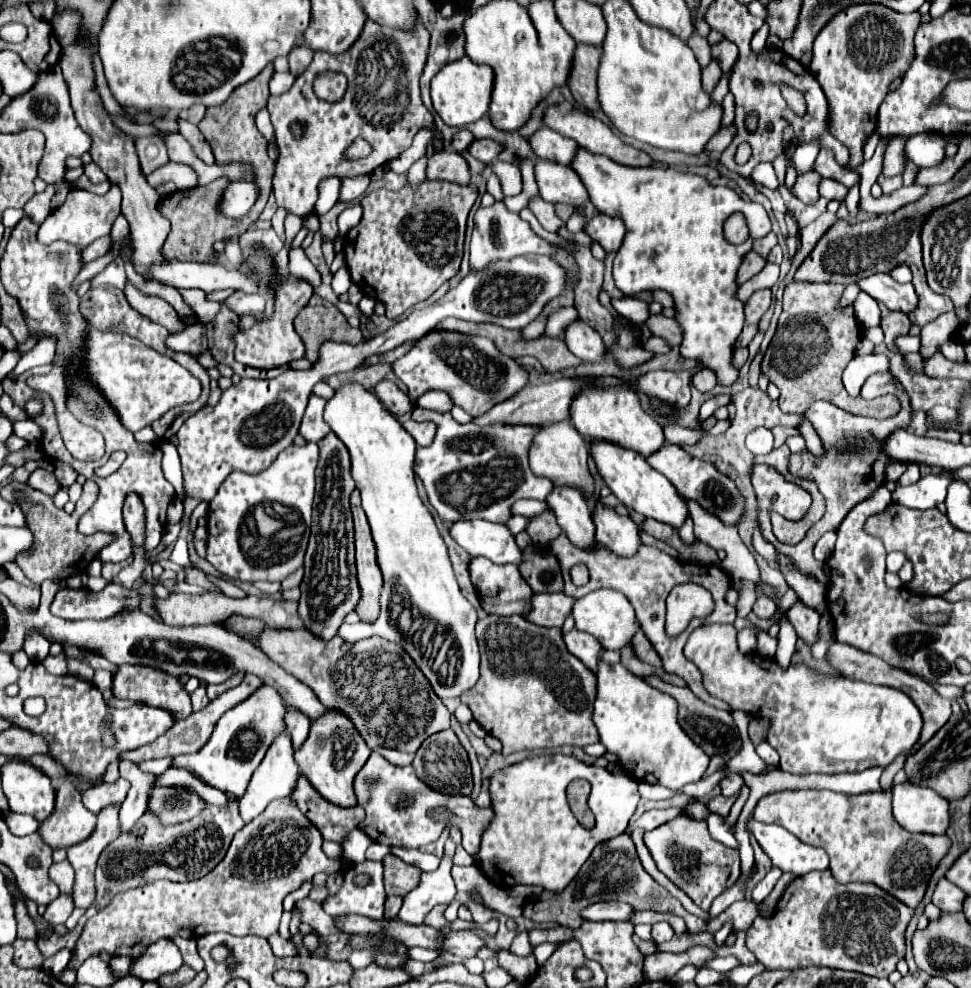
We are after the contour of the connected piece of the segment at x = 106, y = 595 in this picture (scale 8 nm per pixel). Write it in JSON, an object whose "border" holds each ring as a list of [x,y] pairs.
{"border":[[[109,582],[101,592],[91,592],[87,588],[61,588],[51,604],[51,614],[65,620],[105,620],[123,610],[135,608],[139,608],[137,592]]]}

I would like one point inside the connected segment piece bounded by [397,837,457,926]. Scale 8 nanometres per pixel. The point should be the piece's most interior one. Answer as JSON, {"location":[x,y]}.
{"location":[437,887]}

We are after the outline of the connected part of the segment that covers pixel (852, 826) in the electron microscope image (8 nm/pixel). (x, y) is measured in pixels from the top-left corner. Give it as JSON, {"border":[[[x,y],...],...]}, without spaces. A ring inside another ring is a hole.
{"border":[[[783,790],[763,796],[753,810],[753,818],[779,824],[801,842],[823,848],[831,858],[829,868],[837,882],[871,882],[913,910],[921,904],[931,874],[951,848],[951,838],[945,834],[911,834],[903,830],[891,812],[887,792],[847,796],[831,790]]]}

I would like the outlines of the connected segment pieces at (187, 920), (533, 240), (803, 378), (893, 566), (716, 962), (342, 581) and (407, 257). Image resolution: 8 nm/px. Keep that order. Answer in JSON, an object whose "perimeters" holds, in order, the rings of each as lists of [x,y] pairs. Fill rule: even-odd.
{"perimeters":[[[[291,798],[269,802],[269,806],[259,818],[255,818],[251,824],[243,826],[235,834],[225,858],[207,876],[199,880],[183,882],[183,884],[177,884],[171,880],[157,880],[153,884],[145,884],[145,886],[117,894],[107,908],[99,910],[93,918],[87,920],[85,930],[81,938],[77,940],[75,952],[67,968],[77,970],[89,956],[97,956],[101,952],[107,952],[109,956],[127,956],[135,960],[143,956],[143,950],[147,950],[151,942],[157,942],[161,938],[171,940],[175,936],[181,936],[181,930],[189,930],[197,938],[209,932],[229,932],[233,936],[255,934],[255,936],[269,938],[271,934],[277,932],[277,926],[283,914],[283,898],[287,894],[301,888],[317,872],[333,874],[341,868],[339,860],[331,862],[325,856],[325,852],[321,850],[321,844],[323,844],[323,836],[309,822],[309,818],[301,810],[297,810]]],[[[495,202],[489,208],[479,208],[475,214],[475,230],[471,238],[471,270],[485,270],[491,262],[497,260],[511,260],[523,254],[545,254],[553,256],[557,252],[557,246],[553,242],[543,240],[537,236],[531,226],[519,218],[519,214],[513,214],[505,208],[503,202]]],[[[787,284],[779,326],[763,356],[761,372],[781,390],[779,408],[783,412],[803,414],[815,400],[827,400],[851,414],[871,418],[895,416],[899,412],[899,400],[895,396],[863,400],[861,396],[849,396],[843,386],[841,374],[855,358],[855,348],[861,342],[861,326],[855,318],[853,304],[845,308],[839,306],[843,290],[845,286],[839,284]]],[[[891,552],[891,554],[887,554],[887,572],[893,572],[893,574],[897,574],[899,570],[901,570],[901,566],[905,564],[905,556],[901,554],[901,552]]],[[[727,956],[727,958],[711,958],[711,960],[707,960],[707,968],[713,968],[713,970],[717,970],[717,972],[727,972],[727,970],[731,970],[731,968],[735,968],[739,962],[737,962],[737,958],[733,958],[733,956]]],[[[335,434],[321,438],[319,462],[315,470],[315,502],[313,502],[313,526],[305,554],[305,576],[301,582],[299,616],[305,620],[305,628],[313,634],[329,640],[337,634],[345,614],[349,614],[359,600],[357,572],[355,572],[355,546],[353,546],[353,520],[349,508],[349,496],[355,490],[351,478],[351,462],[347,450]]],[[[425,180],[417,190],[405,186],[399,192],[375,190],[363,196],[361,200],[363,218],[355,228],[347,232],[343,252],[353,282],[365,296],[385,304],[387,318],[391,320],[401,318],[407,308],[427,300],[441,284],[449,282],[459,272],[459,264],[463,258],[465,222],[475,200],[477,188],[473,184],[459,186],[451,182],[431,182],[431,180]]]]}

